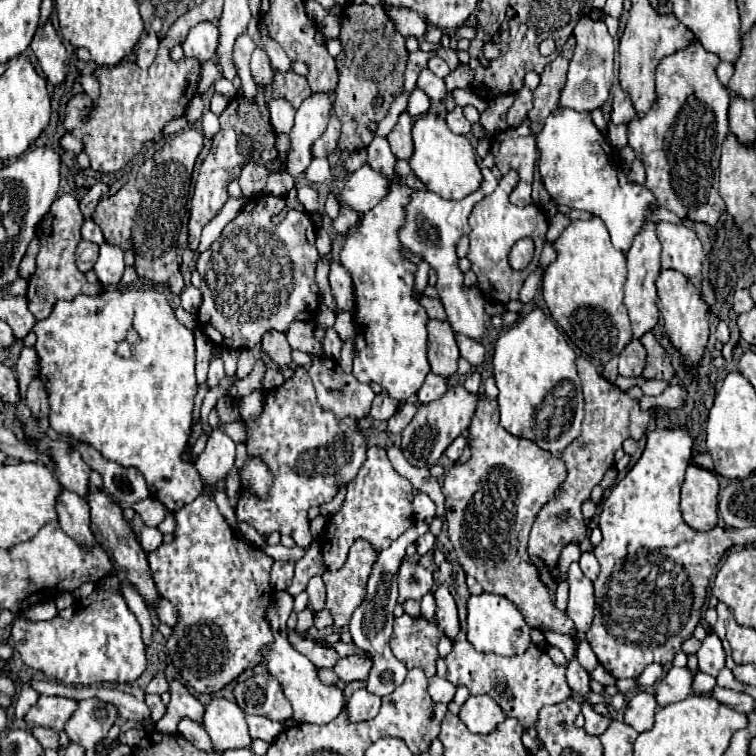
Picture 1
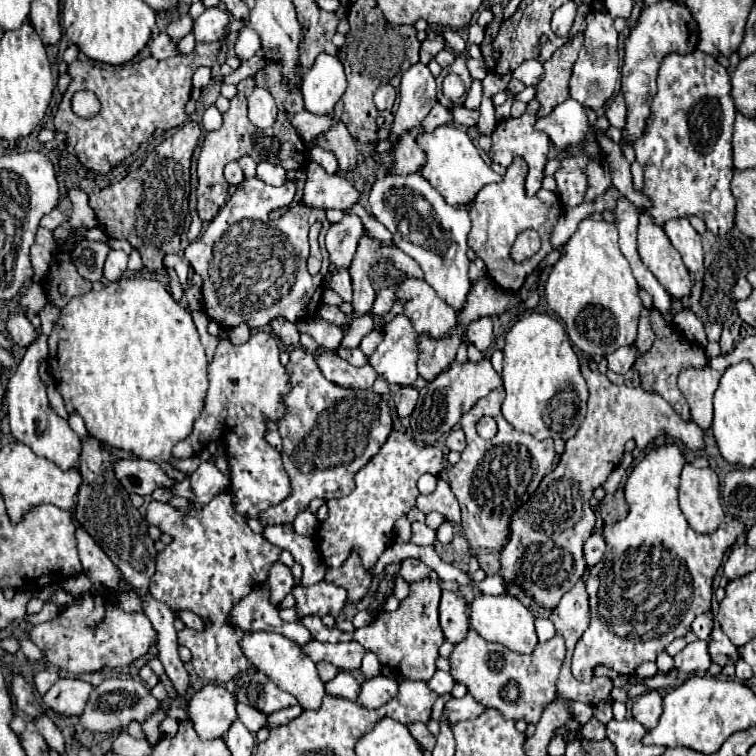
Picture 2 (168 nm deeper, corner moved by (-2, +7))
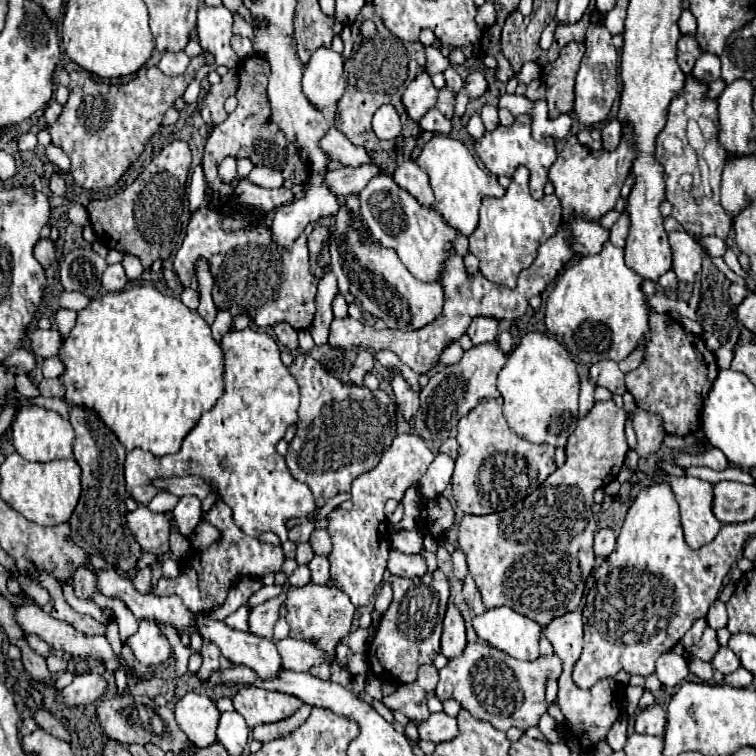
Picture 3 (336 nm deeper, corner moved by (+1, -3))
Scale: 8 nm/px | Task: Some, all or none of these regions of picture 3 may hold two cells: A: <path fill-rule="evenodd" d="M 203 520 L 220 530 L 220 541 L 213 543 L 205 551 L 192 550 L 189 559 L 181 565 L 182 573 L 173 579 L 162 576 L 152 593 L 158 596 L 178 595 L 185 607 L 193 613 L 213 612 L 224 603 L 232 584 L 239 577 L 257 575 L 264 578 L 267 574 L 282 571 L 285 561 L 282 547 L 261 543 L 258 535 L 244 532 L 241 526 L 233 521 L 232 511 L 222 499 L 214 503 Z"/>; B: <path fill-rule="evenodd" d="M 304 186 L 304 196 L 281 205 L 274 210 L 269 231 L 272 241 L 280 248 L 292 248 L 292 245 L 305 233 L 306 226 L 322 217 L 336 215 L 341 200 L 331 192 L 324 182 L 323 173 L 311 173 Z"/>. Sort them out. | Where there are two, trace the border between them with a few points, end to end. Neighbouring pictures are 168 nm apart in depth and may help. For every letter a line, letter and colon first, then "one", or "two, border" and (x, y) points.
A: one
B: one

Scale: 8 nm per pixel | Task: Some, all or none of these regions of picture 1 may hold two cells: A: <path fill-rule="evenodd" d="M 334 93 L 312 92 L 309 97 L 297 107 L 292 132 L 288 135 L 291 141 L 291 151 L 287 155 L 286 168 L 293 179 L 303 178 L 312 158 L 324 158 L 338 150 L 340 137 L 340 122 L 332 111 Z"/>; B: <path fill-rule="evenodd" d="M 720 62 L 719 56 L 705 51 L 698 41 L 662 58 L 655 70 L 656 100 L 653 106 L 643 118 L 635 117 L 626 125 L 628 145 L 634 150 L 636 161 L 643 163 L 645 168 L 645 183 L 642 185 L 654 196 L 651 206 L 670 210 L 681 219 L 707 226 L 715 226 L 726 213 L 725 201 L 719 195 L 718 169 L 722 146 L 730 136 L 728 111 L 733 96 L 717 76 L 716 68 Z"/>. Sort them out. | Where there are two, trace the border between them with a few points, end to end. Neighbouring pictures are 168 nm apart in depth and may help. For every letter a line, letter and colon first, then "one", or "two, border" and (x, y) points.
A: two, border (331, 110), (325, 129), (310, 145), (313, 157)
B: one

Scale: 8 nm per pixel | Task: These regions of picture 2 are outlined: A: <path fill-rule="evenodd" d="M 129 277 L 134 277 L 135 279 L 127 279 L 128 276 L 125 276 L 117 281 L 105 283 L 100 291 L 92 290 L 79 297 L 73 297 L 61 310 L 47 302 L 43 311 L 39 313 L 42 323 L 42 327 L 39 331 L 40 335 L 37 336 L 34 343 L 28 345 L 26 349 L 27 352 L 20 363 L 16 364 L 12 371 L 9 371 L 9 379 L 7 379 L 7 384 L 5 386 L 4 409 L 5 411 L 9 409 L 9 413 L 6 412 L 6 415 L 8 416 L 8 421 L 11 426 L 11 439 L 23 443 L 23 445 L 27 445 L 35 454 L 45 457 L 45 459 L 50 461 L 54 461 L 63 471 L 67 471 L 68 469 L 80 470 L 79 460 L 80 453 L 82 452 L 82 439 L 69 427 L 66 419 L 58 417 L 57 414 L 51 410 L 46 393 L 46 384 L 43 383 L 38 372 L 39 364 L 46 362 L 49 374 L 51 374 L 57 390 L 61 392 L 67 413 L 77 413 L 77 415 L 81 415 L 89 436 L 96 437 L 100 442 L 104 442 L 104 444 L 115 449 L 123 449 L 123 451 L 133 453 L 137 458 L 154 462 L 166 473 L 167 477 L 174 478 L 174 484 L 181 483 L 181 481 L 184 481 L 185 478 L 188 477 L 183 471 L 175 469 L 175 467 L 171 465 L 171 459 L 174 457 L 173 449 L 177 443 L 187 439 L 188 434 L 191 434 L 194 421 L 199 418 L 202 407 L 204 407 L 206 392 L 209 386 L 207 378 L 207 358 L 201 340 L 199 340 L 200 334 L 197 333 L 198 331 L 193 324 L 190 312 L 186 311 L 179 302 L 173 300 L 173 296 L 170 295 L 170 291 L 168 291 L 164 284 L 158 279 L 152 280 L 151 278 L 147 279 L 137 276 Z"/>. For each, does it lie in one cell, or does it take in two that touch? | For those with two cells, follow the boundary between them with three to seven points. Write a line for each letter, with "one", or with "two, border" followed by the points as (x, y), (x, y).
A: two, border (60, 310), (46, 338), (46, 361)

